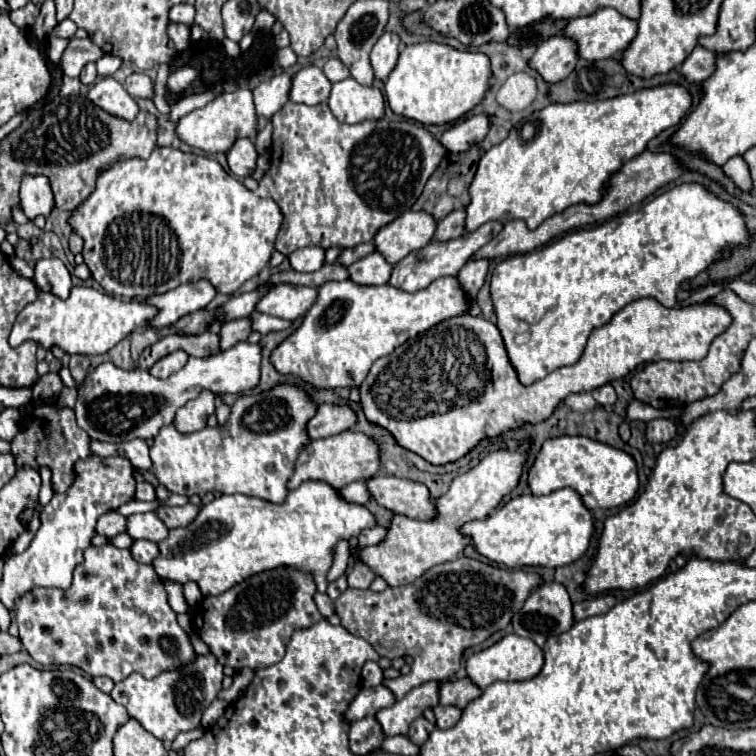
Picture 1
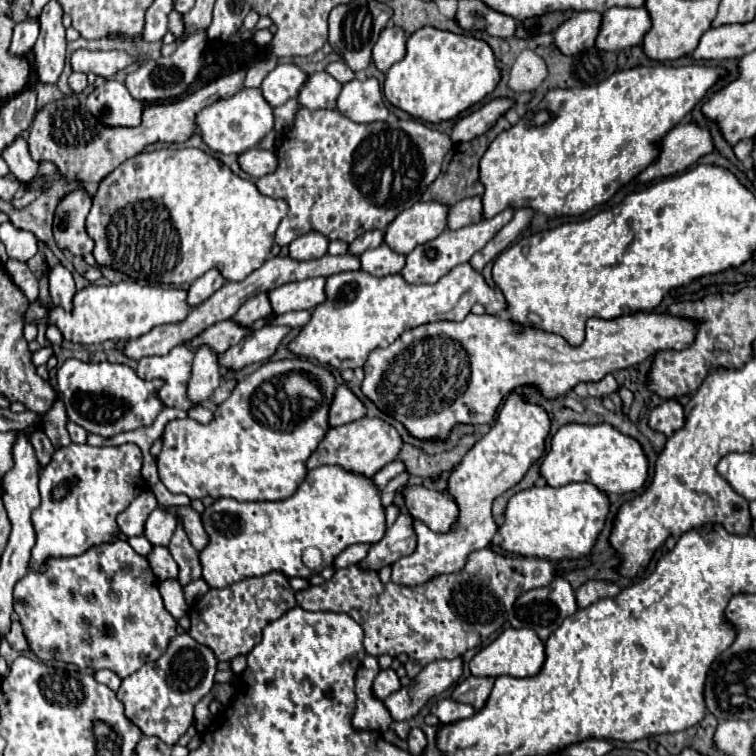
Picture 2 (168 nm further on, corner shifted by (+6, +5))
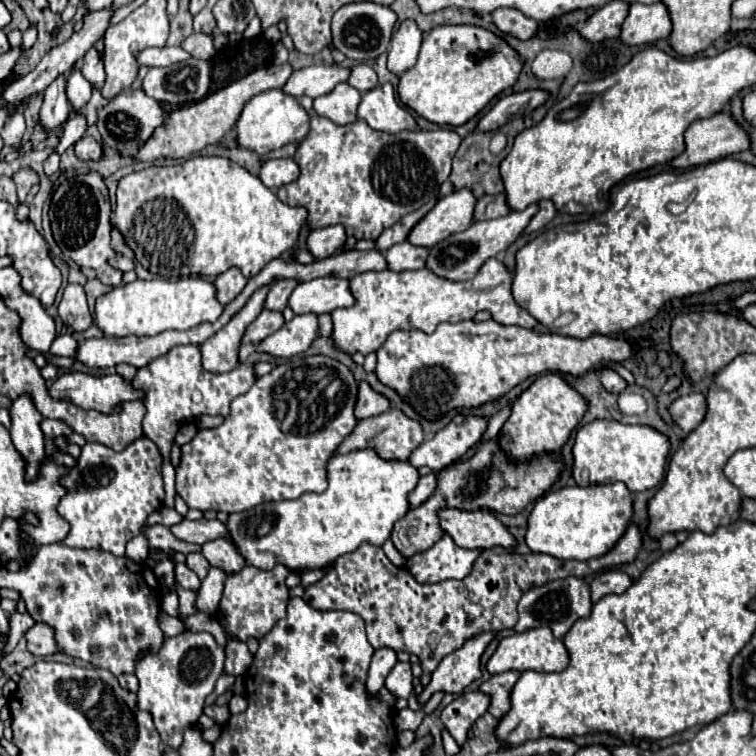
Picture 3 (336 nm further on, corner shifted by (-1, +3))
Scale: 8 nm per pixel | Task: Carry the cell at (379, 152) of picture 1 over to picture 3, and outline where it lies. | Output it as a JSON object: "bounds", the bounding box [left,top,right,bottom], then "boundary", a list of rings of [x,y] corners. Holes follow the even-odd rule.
{"bounds":[277,115,461,239],"boundary":[[[313,115],[311,131],[303,143],[299,143],[295,161],[301,167],[297,181],[277,189],[283,203],[301,205],[309,211],[309,229],[321,229],[329,225],[345,225],[347,235],[355,239],[377,239],[385,229],[395,225],[403,215],[417,211],[433,195],[439,193],[441,183],[449,177],[451,159],[459,149],[461,137],[451,129],[439,131],[401,131],[397,135],[385,135],[373,131],[363,119],[351,125],[335,125],[333,121]]]}

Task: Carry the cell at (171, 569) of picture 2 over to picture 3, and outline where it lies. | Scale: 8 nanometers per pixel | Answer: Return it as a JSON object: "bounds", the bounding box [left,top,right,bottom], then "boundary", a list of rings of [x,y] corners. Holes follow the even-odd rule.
{"bounds":[175,563,201,591],"boundary":[[[177,563],[177,567],[175,567],[175,577],[177,577],[177,581],[181,583],[181,587],[183,587],[183,589],[189,589],[189,591],[197,591],[199,585],[201,585],[199,577],[197,577],[185,563]]]}

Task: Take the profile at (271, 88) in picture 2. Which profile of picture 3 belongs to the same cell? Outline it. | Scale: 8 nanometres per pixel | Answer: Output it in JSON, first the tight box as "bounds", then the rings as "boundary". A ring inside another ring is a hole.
{"bounds":[283,65,351,99],"boundary":[[[311,65],[305,69],[293,71],[289,77],[289,83],[283,87],[285,93],[293,97],[303,97],[309,95],[313,99],[327,95],[335,89],[337,83],[343,83],[349,79],[351,69],[349,67],[339,67],[339,65]]]}

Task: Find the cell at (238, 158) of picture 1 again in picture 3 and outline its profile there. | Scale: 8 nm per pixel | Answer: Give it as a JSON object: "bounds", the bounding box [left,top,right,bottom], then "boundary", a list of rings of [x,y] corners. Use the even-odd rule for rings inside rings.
{"bounds":[259,159,299,189],"boundary":[[[269,159],[263,163],[259,179],[269,187],[269,189],[279,189],[287,183],[293,183],[299,177],[299,165],[295,159]]]}

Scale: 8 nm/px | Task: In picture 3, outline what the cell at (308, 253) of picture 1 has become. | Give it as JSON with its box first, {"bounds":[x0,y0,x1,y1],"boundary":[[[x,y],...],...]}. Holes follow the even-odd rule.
{"bounds":[307,225,347,259],"boundary":[[[341,225],[323,227],[323,229],[311,231],[311,235],[307,239],[307,247],[313,253],[313,257],[325,259],[325,257],[333,255],[339,247],[343,247],[345,239],[347,239],[345,227],[341,227]]]}

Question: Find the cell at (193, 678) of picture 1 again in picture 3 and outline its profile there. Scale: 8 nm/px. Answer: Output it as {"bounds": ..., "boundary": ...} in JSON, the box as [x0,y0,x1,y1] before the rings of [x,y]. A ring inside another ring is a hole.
{"bounds":[135,631,225,749],"boundary":[[[183,631],[171,639],[165,639],[157,653],[147,655],[137,663],[135,675],[139,677],[139,707],[153,715],[163,743],[173,749],[181,745],[185,729],[197,723],[203,713],[205,699],[213,693],[215,681],[223,673],[223,661],[225,653],[211,633]]]}

